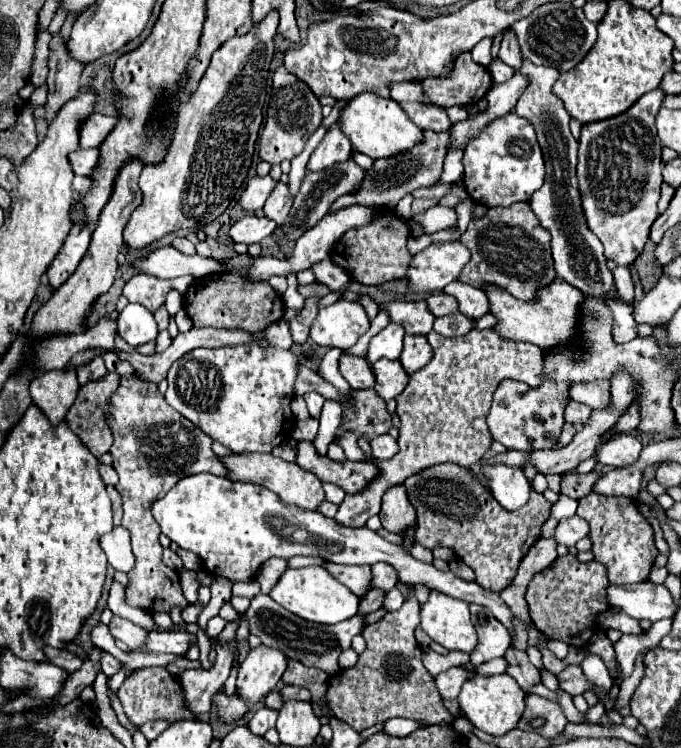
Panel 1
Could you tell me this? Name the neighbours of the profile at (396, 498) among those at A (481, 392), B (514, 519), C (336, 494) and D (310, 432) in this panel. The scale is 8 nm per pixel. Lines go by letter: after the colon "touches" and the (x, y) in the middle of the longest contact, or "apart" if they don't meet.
A: touches (384, 493)
B: touches (410, 500)
C: apart
D: apart

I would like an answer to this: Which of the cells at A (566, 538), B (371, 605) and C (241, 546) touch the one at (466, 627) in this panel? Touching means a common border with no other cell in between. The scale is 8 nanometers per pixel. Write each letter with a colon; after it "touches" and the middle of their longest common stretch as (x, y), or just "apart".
A: apart
B: apart
C: touches (451, 595)

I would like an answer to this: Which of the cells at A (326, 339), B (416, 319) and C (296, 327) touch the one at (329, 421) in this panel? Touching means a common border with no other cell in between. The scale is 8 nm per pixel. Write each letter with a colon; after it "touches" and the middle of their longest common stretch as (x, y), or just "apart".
A: apart
B: apart
C: apart

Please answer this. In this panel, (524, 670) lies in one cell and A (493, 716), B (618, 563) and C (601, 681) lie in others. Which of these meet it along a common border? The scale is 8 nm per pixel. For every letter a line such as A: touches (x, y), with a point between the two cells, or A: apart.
A: touches (516, 682)
B: apart
C: apart

